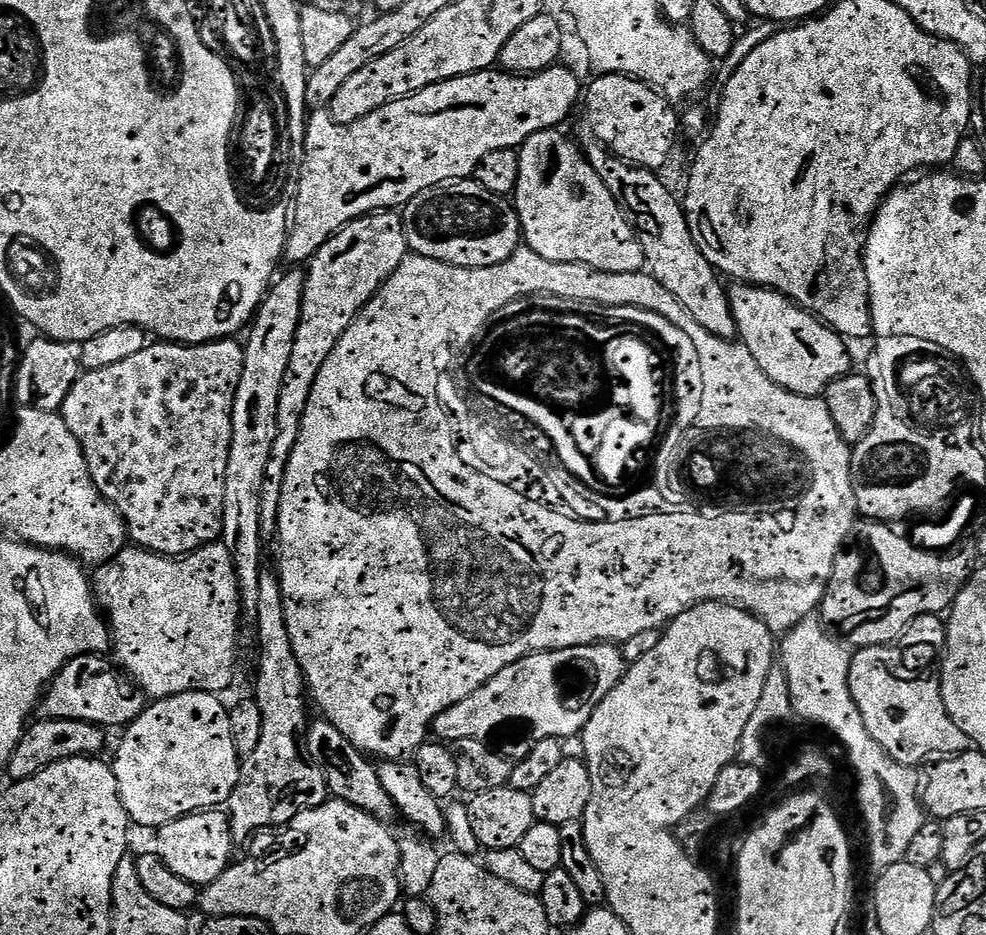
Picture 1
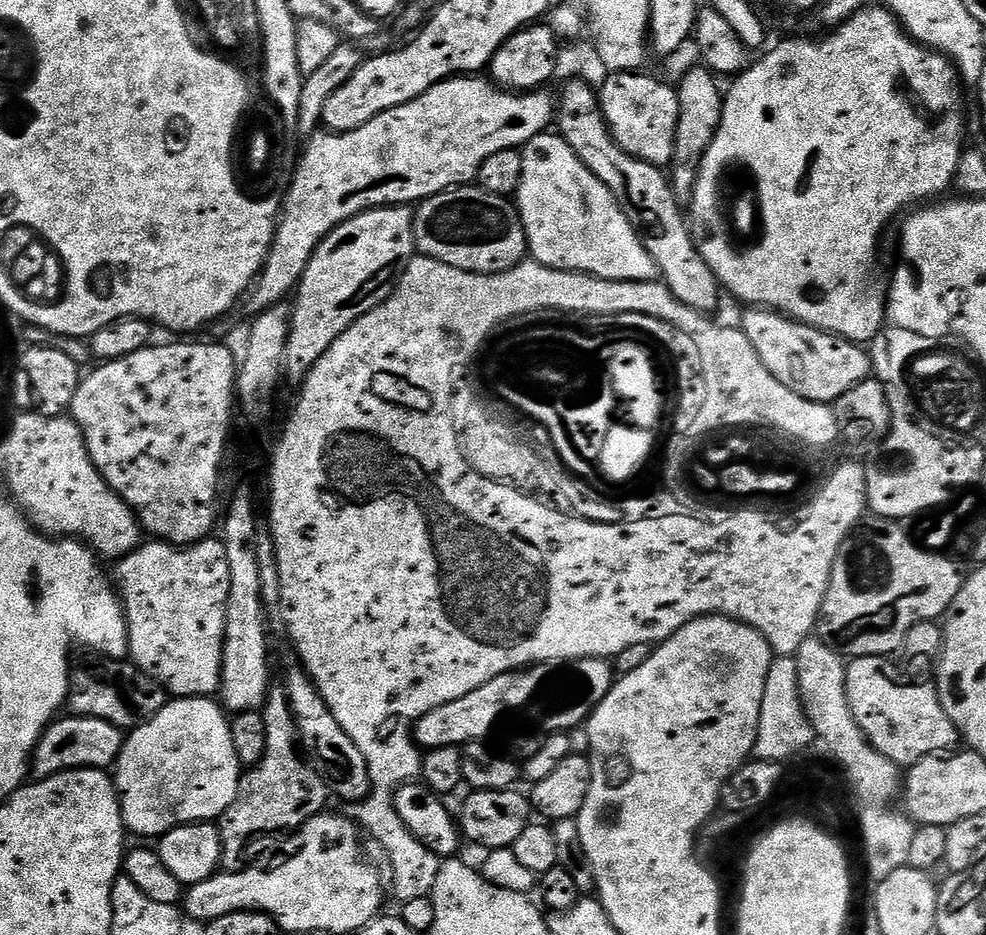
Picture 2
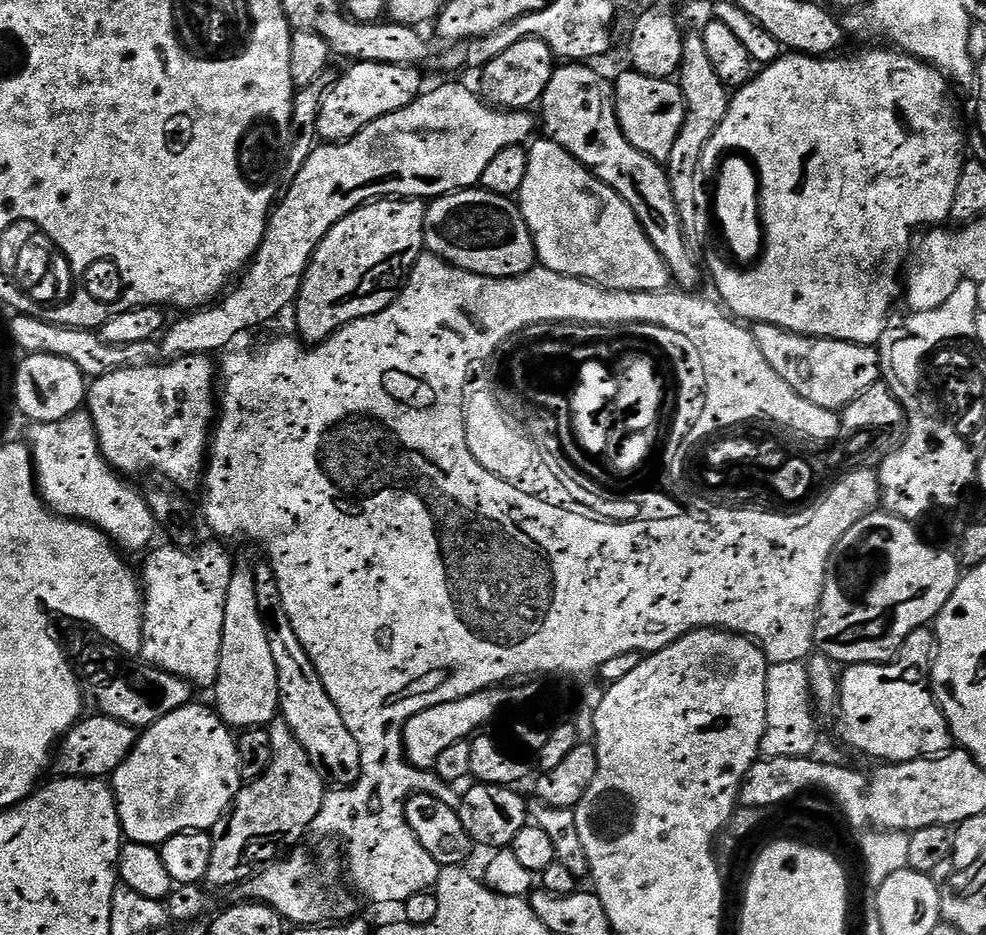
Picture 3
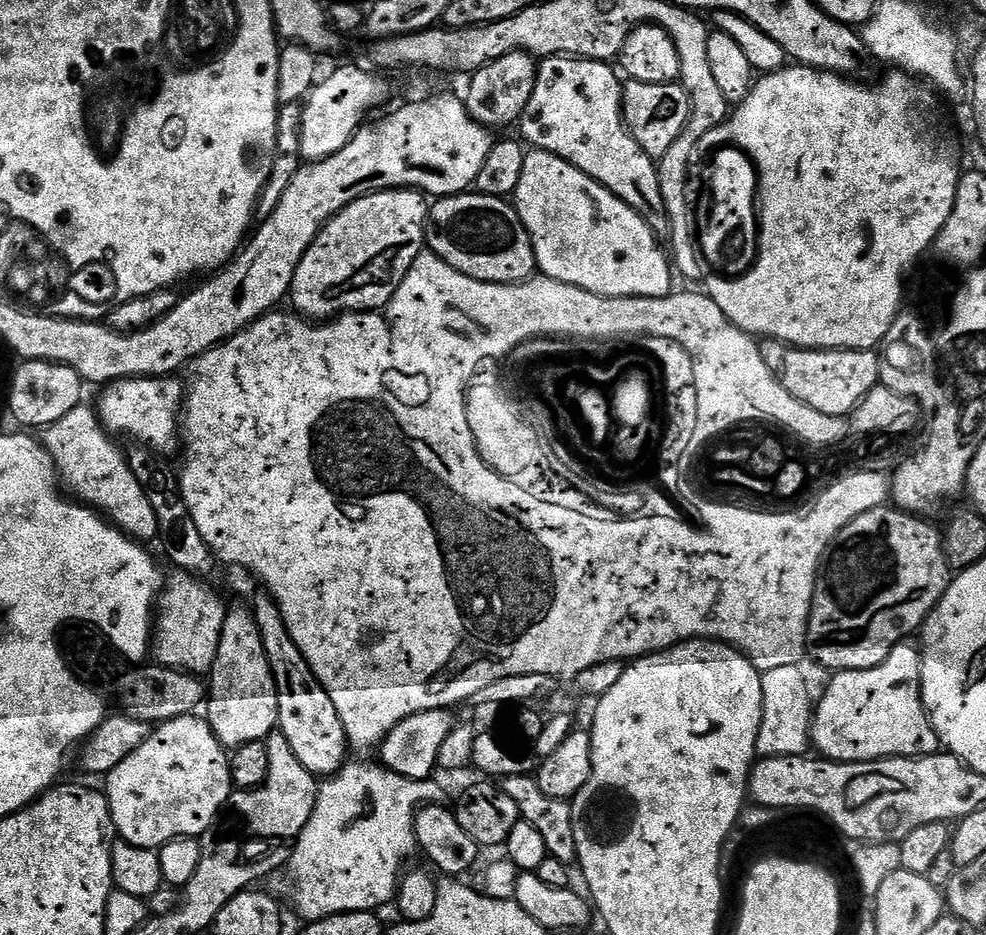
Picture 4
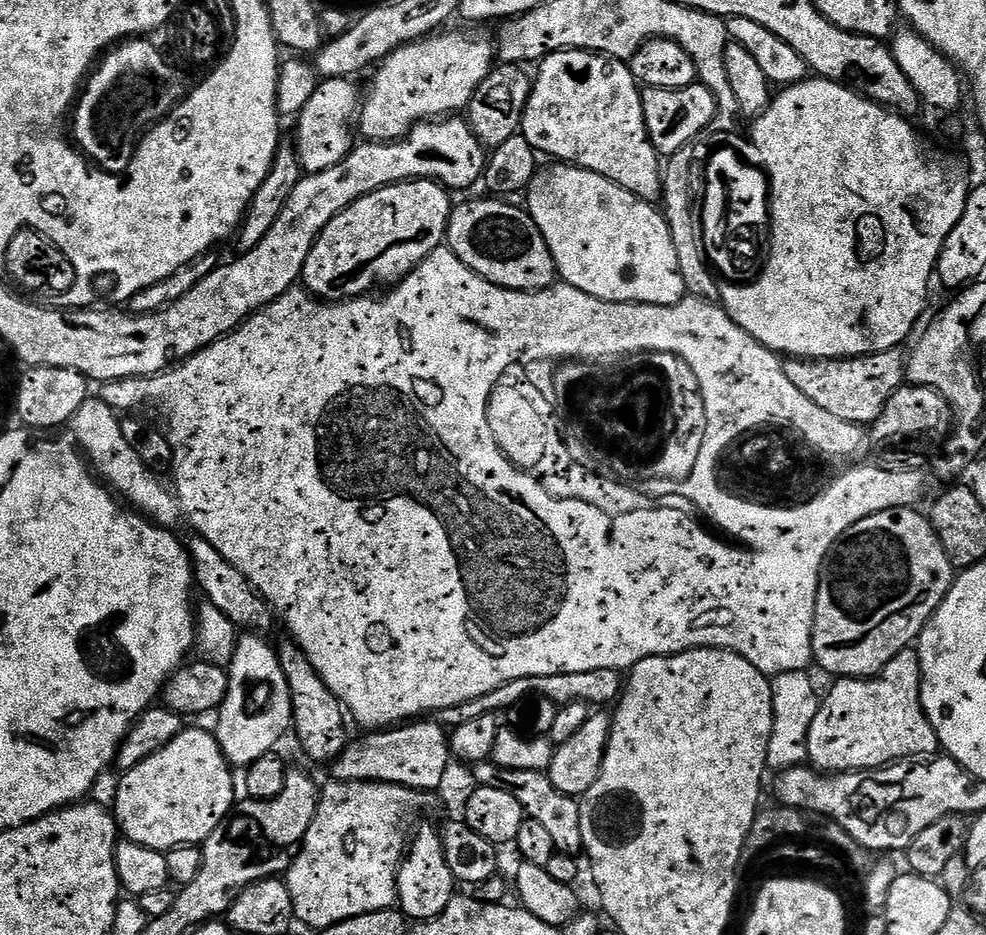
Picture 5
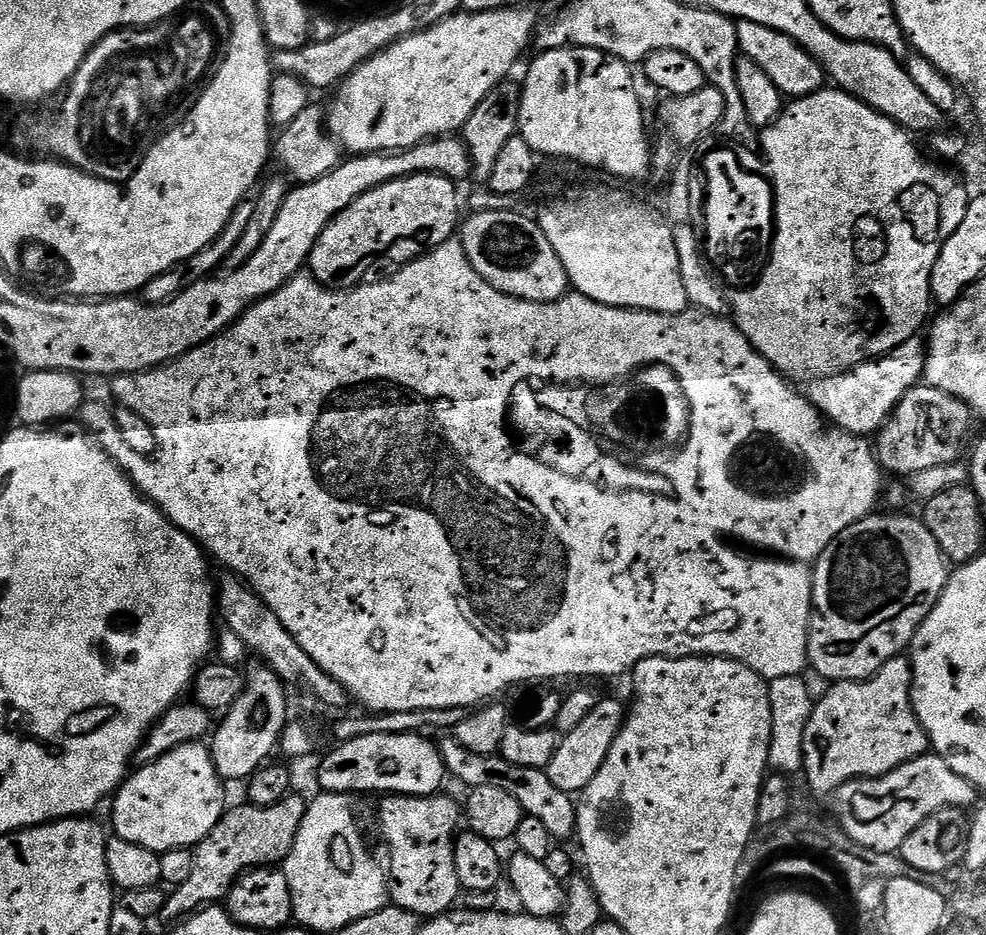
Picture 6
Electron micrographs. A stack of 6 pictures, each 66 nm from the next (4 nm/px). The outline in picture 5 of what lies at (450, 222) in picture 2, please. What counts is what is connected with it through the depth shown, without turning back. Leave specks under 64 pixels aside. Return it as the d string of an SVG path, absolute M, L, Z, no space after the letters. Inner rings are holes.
M500 198L488 200L468 200L465 204L457 203L448 219L446 246L470 266L474 274L486 278L486 282L494 282L494 286L509 288L515 292L540 292L557 283L556 263L546 246L546 238L538 230L531 216L523 207L515 208L515 203L505 202Z

